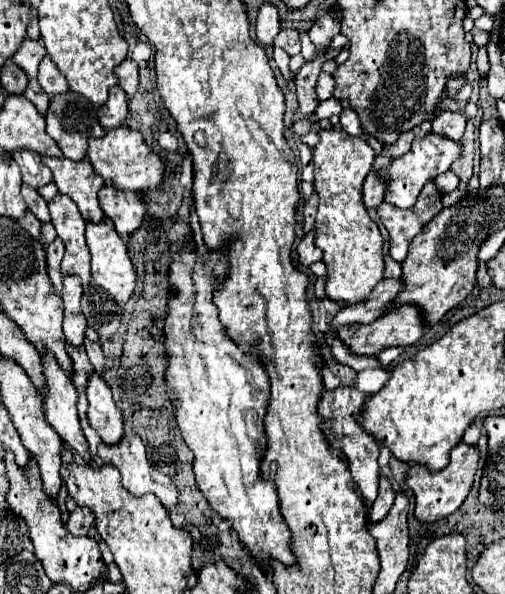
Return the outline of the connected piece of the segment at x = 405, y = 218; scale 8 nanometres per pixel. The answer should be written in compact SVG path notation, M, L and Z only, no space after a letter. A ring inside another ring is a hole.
M428 182L416 204L408 210L400 210L386 202L378 206L378 216L390 232L390 256L396 262L402 262L406 258L412 238L442 210L440 198L442 194L434 188L432 182Z

